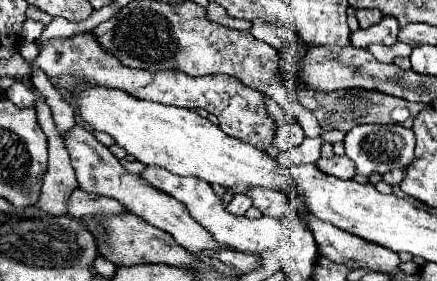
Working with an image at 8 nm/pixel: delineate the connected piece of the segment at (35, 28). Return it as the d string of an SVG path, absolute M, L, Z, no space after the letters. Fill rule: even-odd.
M28 20L24 22L24 28L22 28L22 34L20 34L20 42L36 42L40 38L40 34L44 32L44 24L38 22L38 20Z

